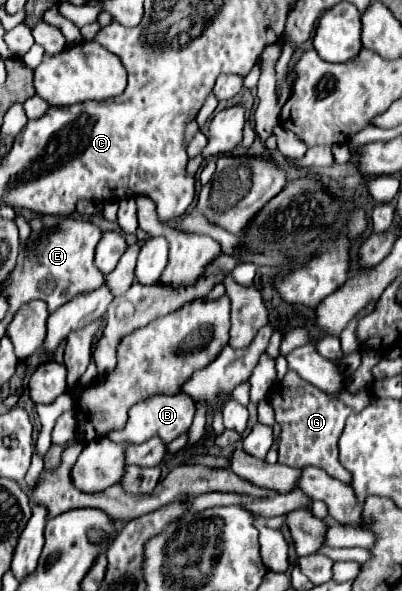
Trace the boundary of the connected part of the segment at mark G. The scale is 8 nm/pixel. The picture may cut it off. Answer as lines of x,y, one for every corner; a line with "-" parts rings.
288,371
284,381
280,381
276,391
270,395
270,403
274,405
276,421
282,427
278,461
288,467
314,465
324,469
330,477
350,483
352,475
338,461
338,439
346,419
352,413
360,413
370,403
370,393
350,395
348,391
342,391
338,399
332,399
318,387
312,387
308,381
300,379
294,371

